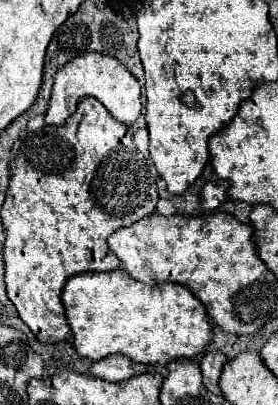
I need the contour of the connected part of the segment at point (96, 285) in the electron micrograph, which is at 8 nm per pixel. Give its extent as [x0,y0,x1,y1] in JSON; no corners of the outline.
[62,269,212,365]

